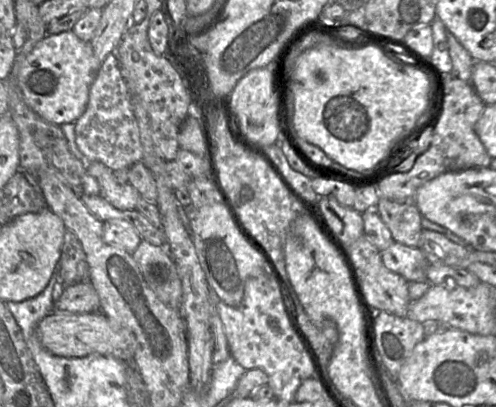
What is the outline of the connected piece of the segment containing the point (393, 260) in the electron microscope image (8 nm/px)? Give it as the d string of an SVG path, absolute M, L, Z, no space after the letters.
M393 242L380 254L385 268L399 274L408 282L427 281L426 272L429 263L419 248Z

